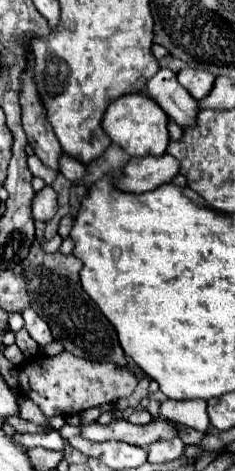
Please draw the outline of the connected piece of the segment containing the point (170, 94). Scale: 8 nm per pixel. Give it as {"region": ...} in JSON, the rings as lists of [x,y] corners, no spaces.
{"region":[[[159,69],[145,85],[145,95],[151,97],[175,123],[187,127],[195,121],[199,107],[197,101],[179,85],[175,71]]]}

